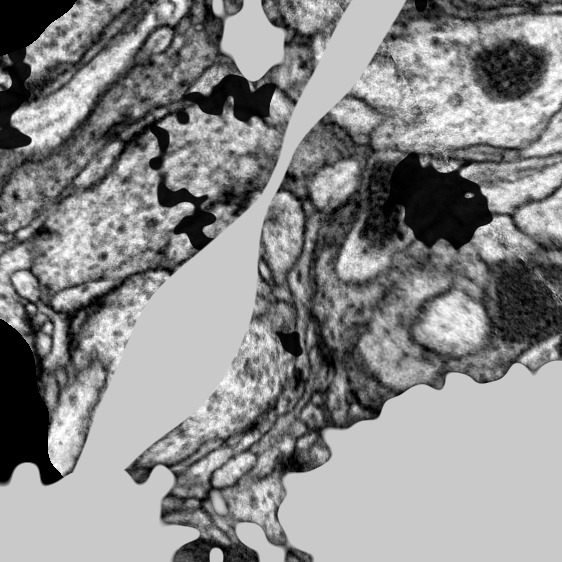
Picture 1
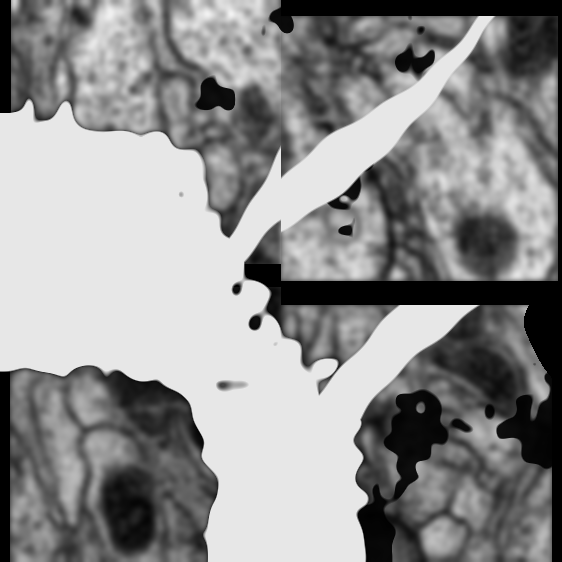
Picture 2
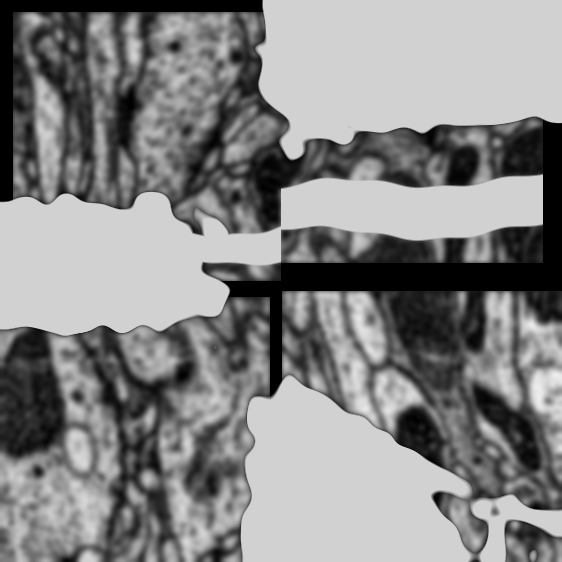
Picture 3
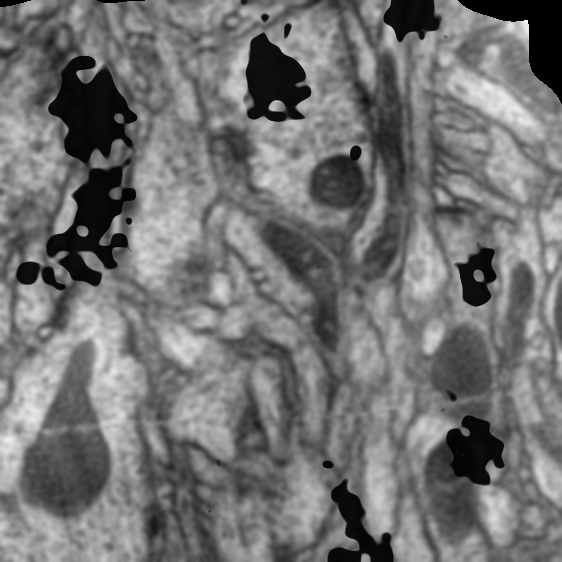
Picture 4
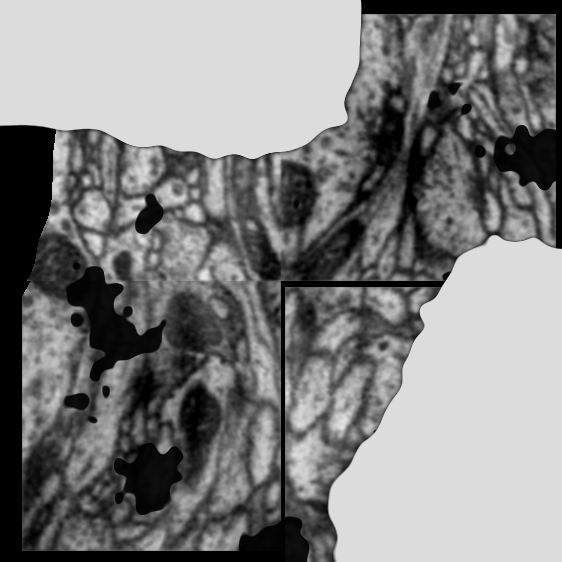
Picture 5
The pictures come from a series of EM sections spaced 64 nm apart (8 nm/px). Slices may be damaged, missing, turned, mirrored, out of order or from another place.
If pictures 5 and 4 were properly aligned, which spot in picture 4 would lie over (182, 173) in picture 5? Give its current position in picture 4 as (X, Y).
(453, 169)

